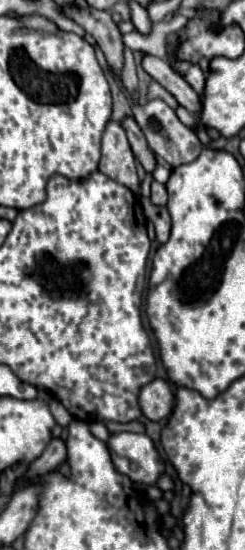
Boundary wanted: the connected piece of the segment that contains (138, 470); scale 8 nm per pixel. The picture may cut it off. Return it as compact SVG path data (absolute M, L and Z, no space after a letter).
M117 432L107 440L107 448L111 450L111 460L117 472L129 476L133 482L141 484L155 484L159 474L163 472L163 462L159 458L159 452L155 450L151 438L143 432Z

